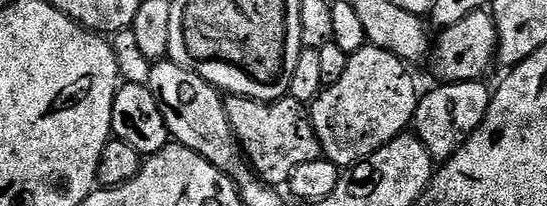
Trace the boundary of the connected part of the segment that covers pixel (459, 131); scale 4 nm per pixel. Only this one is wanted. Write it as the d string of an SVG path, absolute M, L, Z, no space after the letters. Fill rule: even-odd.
M484 81L476 82L450 82L445 86L437 86L420 95L417 100L417 110L413 114L411 123L417 138L429 149L429 154L434 160L450 158L483 124L487 116L487 108L493 99L493 90L485 87Z

